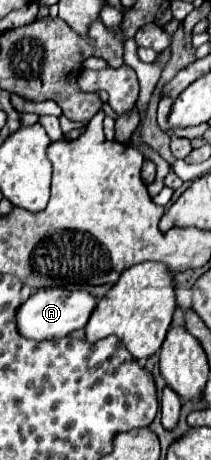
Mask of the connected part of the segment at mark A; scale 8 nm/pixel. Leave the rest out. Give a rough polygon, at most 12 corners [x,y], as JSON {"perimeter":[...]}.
{"perimeter":[[44,289],[16,309],[34,341],[82,329],[96,307],[88,291]]}

